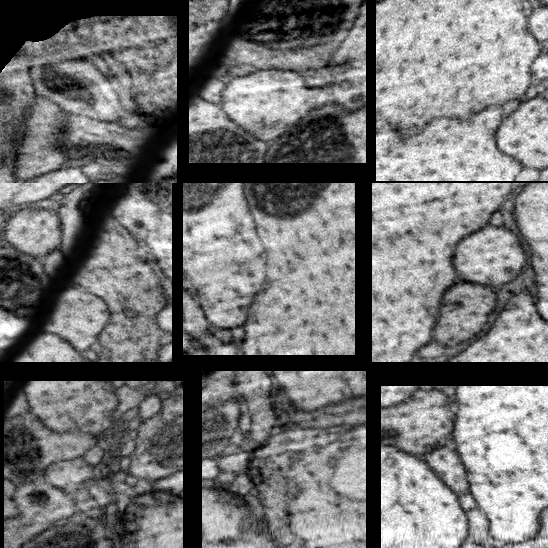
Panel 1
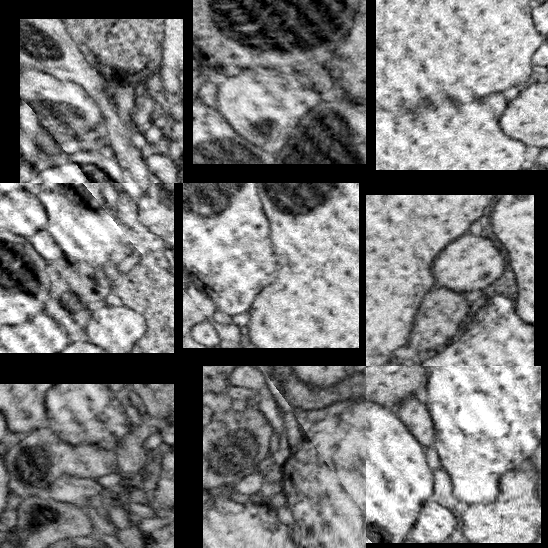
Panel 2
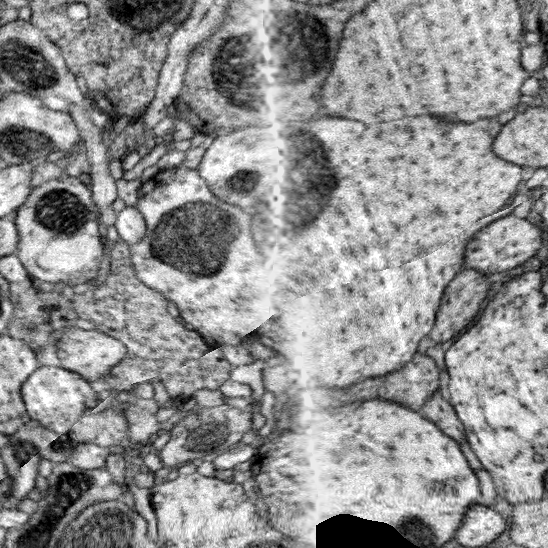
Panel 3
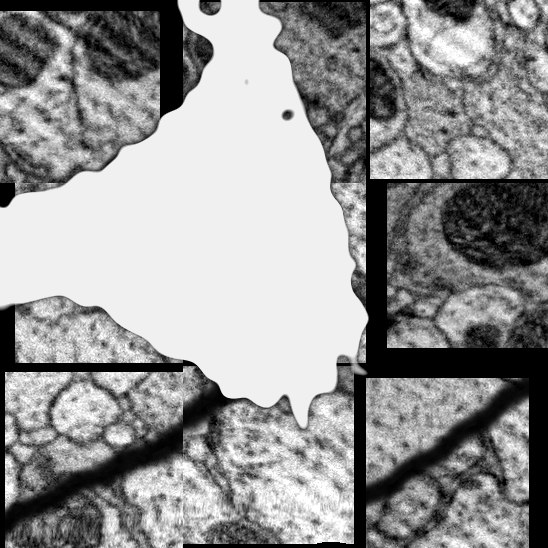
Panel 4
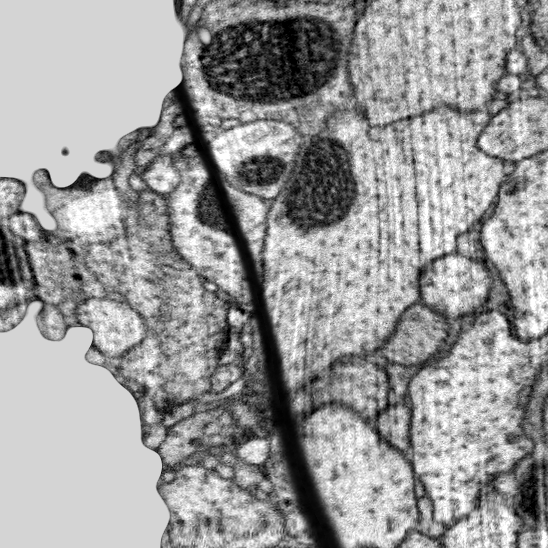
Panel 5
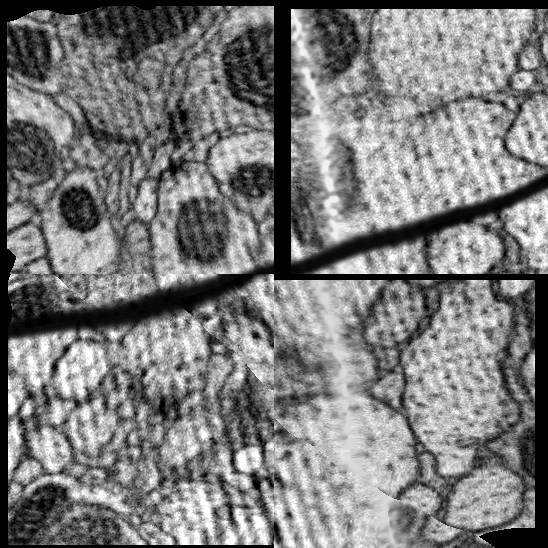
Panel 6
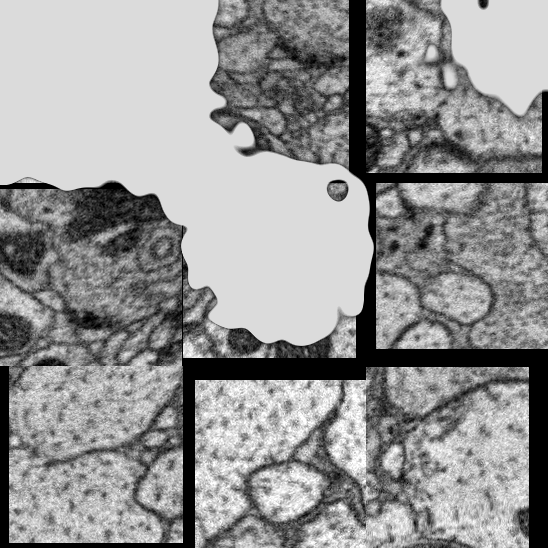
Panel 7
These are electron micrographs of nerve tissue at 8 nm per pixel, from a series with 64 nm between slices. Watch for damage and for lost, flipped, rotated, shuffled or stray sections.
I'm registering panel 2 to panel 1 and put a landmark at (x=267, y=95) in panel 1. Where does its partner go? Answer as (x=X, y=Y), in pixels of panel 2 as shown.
(x=265, y=96)

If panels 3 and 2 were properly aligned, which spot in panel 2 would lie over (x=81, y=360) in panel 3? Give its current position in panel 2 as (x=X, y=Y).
(x=107, y=335)

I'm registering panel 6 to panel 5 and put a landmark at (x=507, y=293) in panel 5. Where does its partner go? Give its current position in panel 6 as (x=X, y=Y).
(x=526, y=257)

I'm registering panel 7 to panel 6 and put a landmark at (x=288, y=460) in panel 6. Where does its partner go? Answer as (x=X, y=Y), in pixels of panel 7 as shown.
(x=444, y=440)

